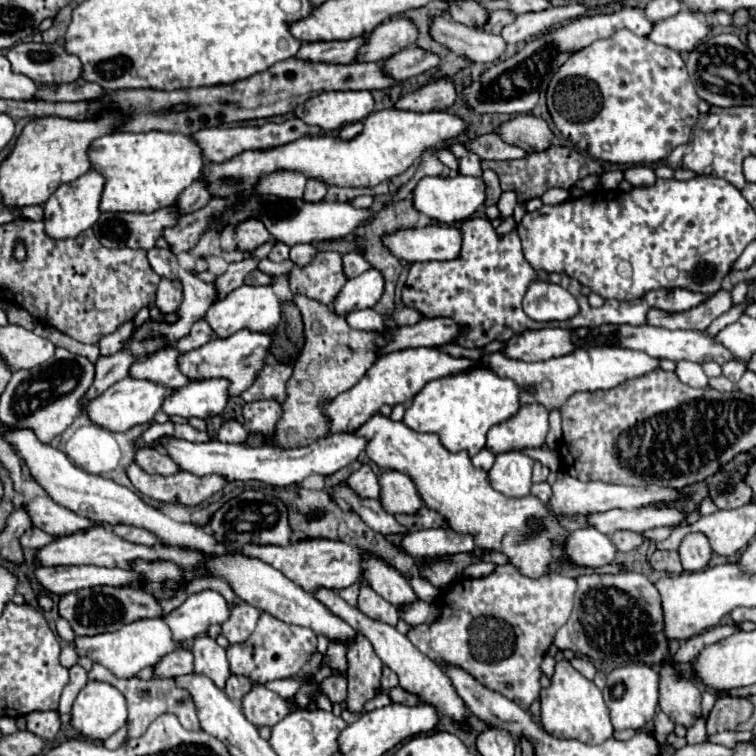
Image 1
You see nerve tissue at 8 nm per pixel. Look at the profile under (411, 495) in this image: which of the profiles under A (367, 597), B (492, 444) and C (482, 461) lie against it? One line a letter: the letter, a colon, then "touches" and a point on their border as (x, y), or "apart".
A: apart
B: apart
C: apart

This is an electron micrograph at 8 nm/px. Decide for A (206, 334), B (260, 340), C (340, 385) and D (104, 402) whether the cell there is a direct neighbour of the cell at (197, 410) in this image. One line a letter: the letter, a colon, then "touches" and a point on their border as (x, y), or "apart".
A: apart
B: touches (216, 378)
C: apart
D: touches (165, 398)

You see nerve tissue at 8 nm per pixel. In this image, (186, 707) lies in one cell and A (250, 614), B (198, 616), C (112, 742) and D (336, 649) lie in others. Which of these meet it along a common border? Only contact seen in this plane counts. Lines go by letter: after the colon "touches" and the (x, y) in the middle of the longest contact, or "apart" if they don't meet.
A: apart
B: apart
C: touches (126, 731)
D: apart

